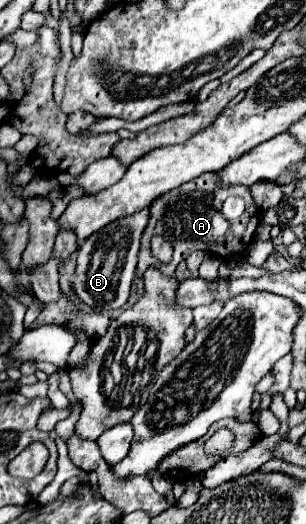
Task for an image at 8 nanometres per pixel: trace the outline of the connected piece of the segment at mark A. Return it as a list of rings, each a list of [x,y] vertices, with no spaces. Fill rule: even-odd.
[[[216,172],[200,174],[198,178],[170,190],[168,194],[162,194],[160,198],[156,198],[152,202],[150,224],[142,236],[142,248],[140,248],[136,274],[142,276],[144,270],[148,266],[152,266],[150,238],[154,234],[160,234],[174,248],[172,262],[158,264],[158,266],[162,266],[162,274],[170,278],[170,276],[174,276],[176,266],[182,262],[180,258],[186,258],[196,250],[216,254],[220,258],[232,258],[232,256],[244,254],[246,246],[254,238],[258,224],[260,224],[260,212],[258,212],[252,196],[250,196],[250,190],[246,186],[220,188]]]

